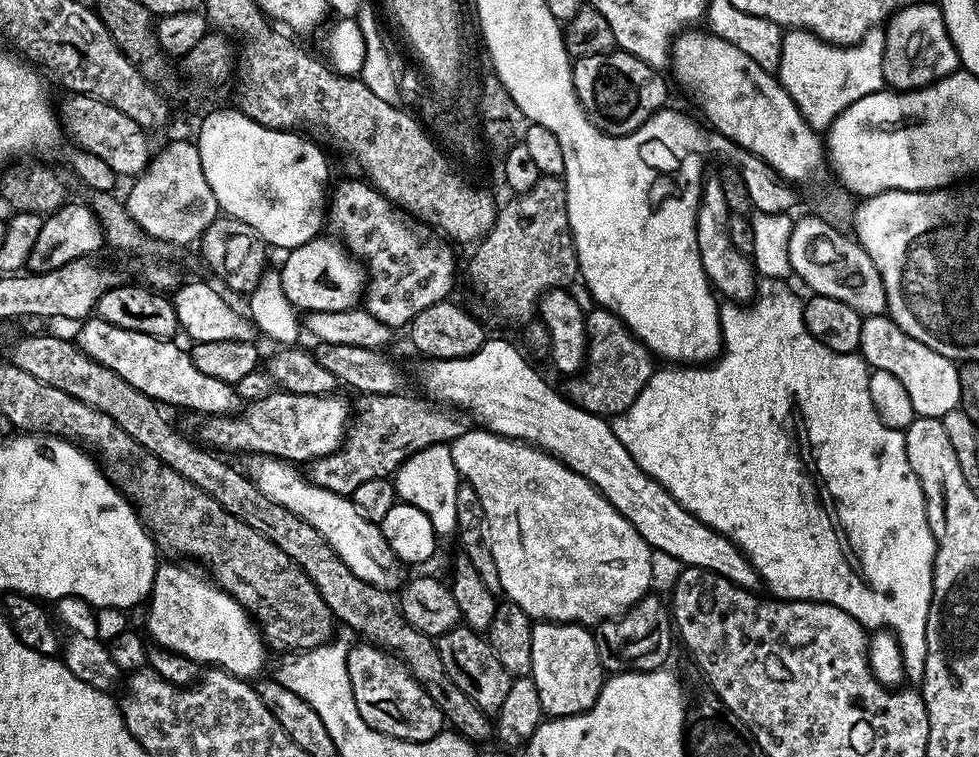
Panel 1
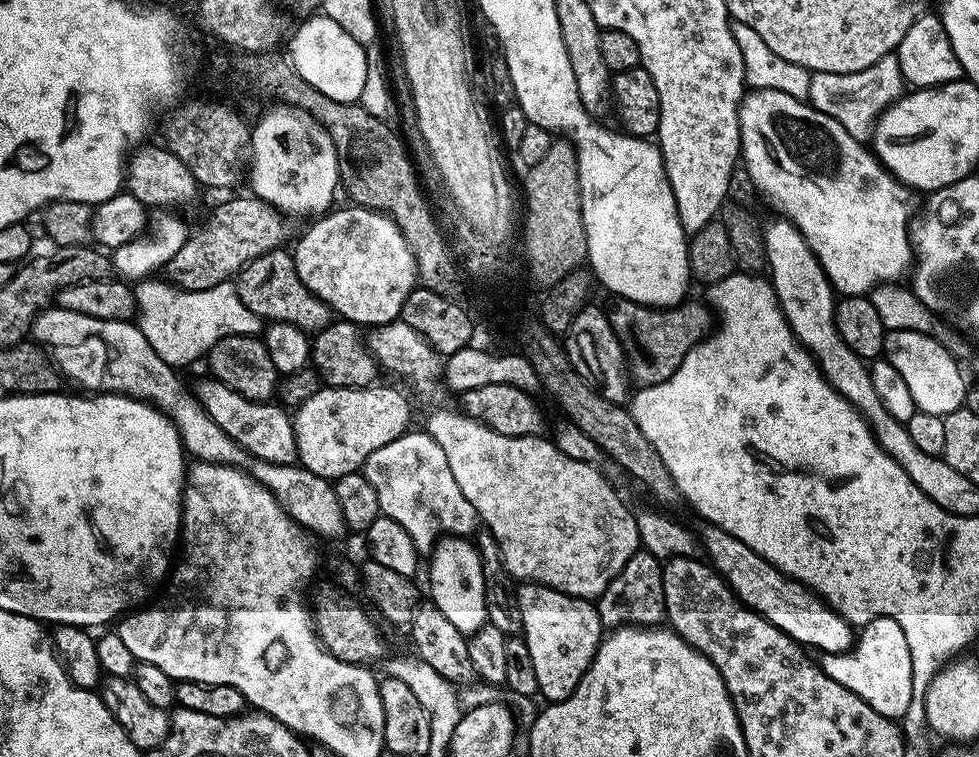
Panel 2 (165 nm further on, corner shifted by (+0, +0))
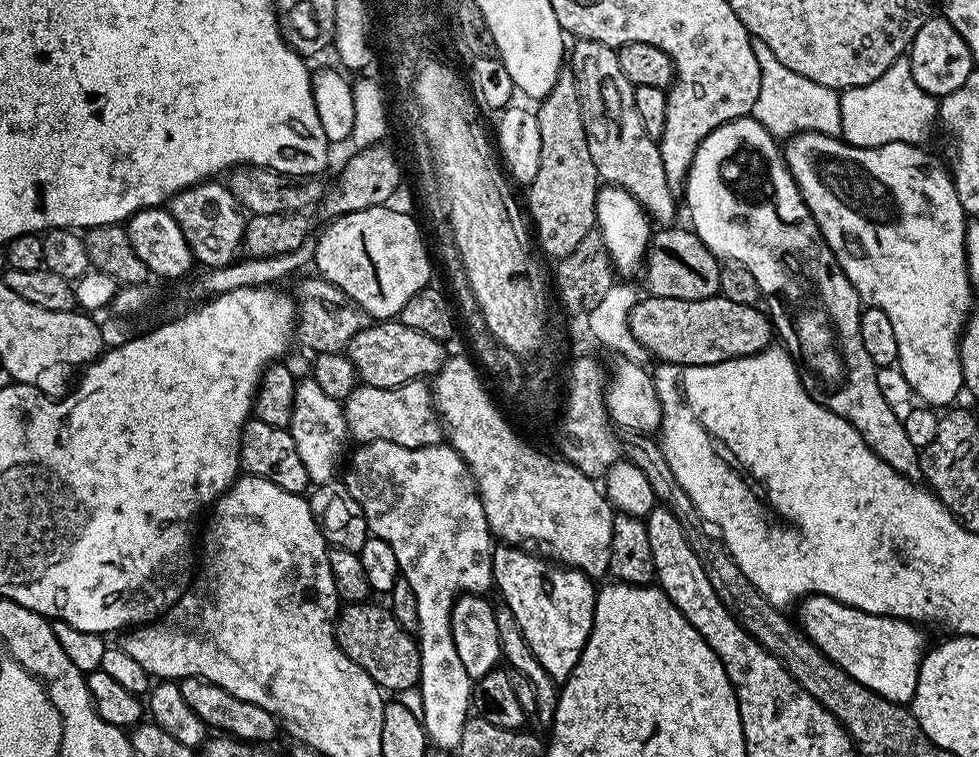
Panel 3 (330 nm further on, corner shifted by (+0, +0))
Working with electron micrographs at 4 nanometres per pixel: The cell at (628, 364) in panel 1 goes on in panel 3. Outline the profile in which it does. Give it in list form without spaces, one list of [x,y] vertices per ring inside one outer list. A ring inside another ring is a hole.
[[[645,295],[629,310],[628,326],[633,338],[660,364],[710,366],[734,358],[746,358],[770,347],[774,340],[774,325],[759,307],[738,306],[722,295],[687,300],[658,298]]]

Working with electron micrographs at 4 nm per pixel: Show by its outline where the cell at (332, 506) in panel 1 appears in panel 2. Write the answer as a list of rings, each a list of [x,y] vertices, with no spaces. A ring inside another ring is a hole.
[[[49,306],[33,320],[30,336],[47,351],[52,363],[67,379],[69,376],[74,383],[84,387],[81,389],[92,394],[133,396],[136,400],[145,400],[159,408],[178,430],[180,441],[184,443],[185,453],[189,457],[211,464],[246,465],[252,477],[271,490],[289,516],[309,533],[319,537],[340,536],[346,532],[335,487],[303,466],[270,464],[250,459],[248,453],[224,433],[222,426],[218,426],[218,422],[206,414],[189,385],[187,388],[180,381],[181,373],[154,352],[154,347],[150,346],[136,322],[99,320],[86,314],[74,314],[74,310]]]

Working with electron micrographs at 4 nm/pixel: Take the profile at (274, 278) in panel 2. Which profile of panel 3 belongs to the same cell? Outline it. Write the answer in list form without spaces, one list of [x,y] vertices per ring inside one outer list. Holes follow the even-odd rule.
[[[321,276],[302,279],[292,291],[297,307],[297,324],[294,334],[297,343],[307,351],[322,353],[341,353],[347,349],[350,338],[367,328],[370,317],[348,295]]]

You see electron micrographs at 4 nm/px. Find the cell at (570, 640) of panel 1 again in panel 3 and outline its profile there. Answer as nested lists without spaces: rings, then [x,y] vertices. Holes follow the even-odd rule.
[[[500,546],[493,551],[492,578],[495,591],[500,591],[499,599],[506,606],[510,606],[514,618],[518,618],[518,626],[522,626],[522,634],[530,650],[534,650],[538,662],[546,666],[546,674],[550,674],[557,682],[567,680],[574,666],[578,666],[578,658],[582,658],[582,650],[590,638],[590,630],[594,622],[597,585],[592,585],[595,583],[575,568],[563,567],[520,546]]]

